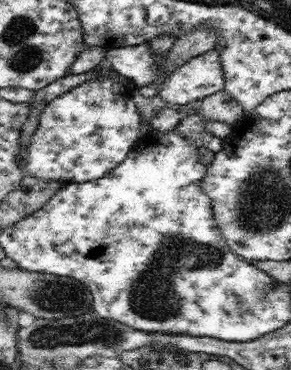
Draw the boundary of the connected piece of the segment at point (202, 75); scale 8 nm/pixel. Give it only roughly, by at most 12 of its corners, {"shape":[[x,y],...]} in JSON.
{"shape":[[214,48],[164,78],[161,99],[177,107],[225,90]]}

